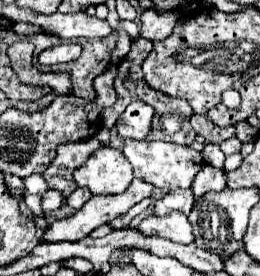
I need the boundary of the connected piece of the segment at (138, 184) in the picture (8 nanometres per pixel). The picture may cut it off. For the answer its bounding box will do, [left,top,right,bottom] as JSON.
[44,178,154,242]

